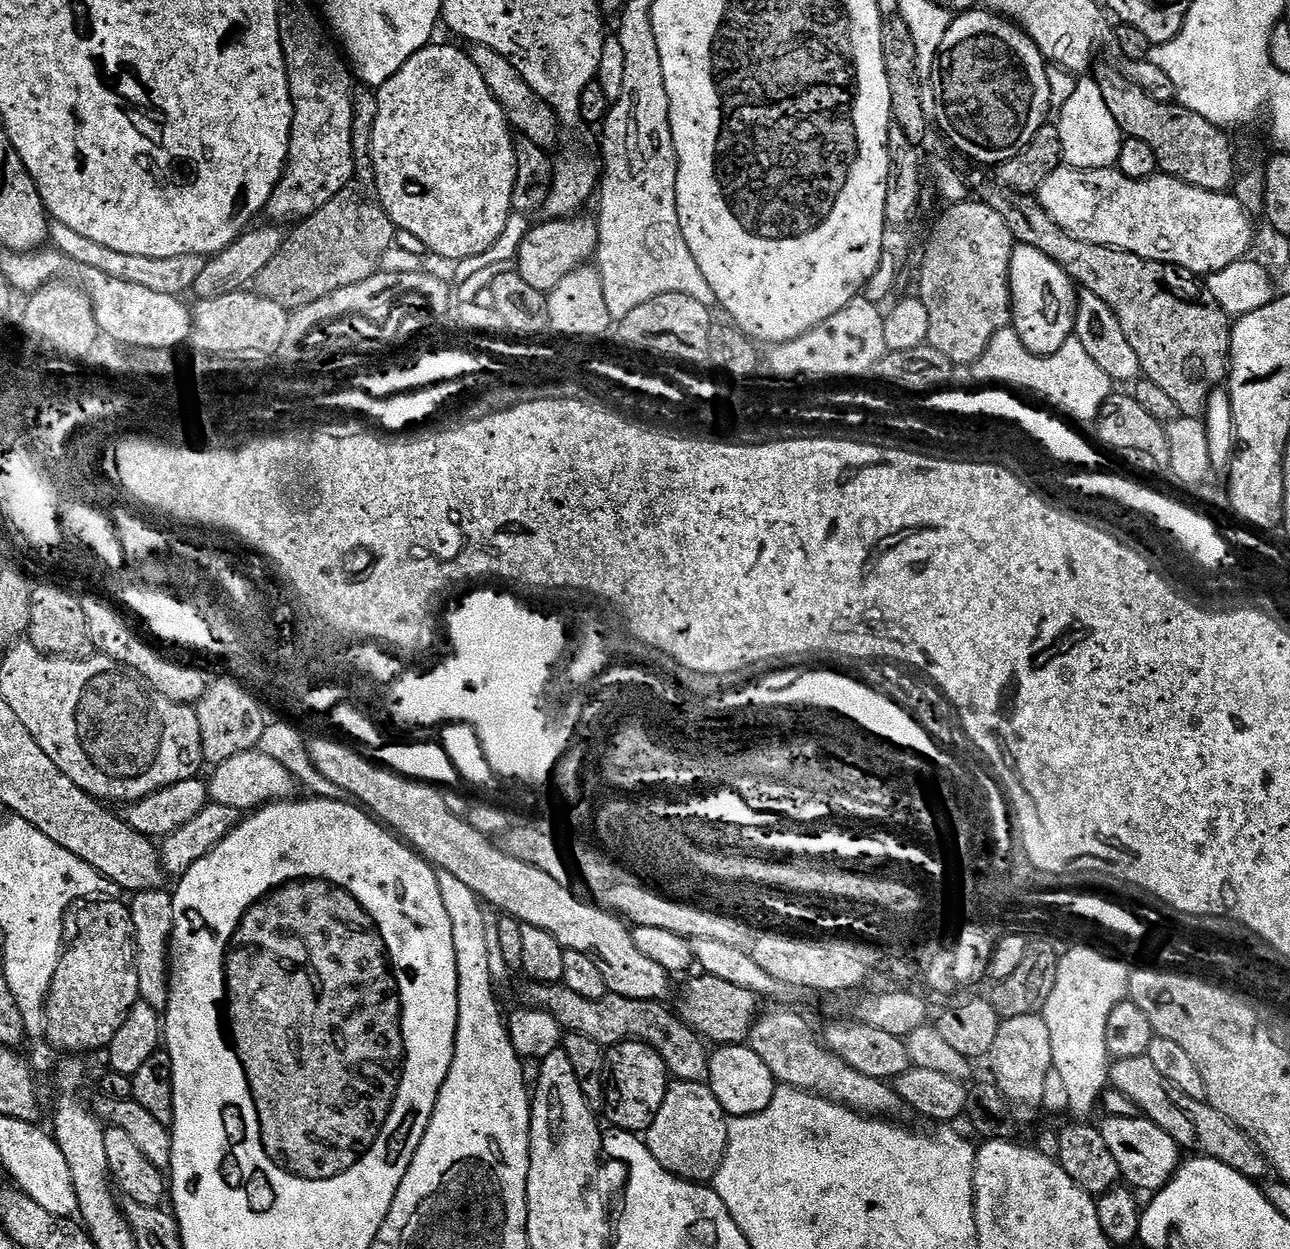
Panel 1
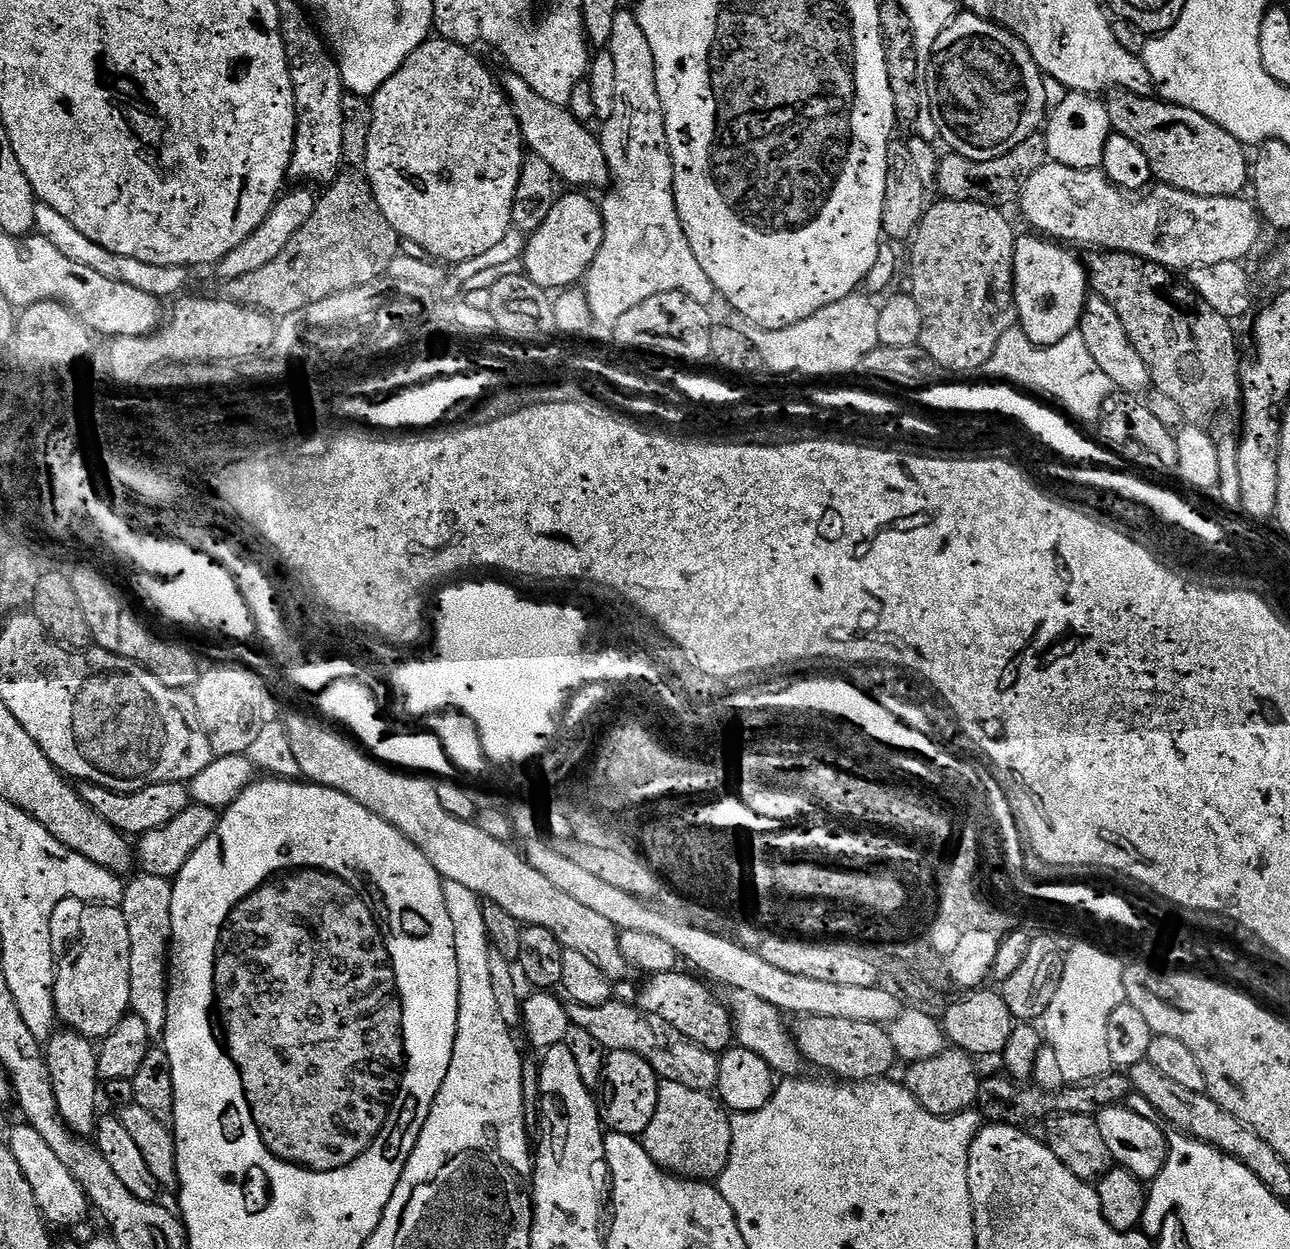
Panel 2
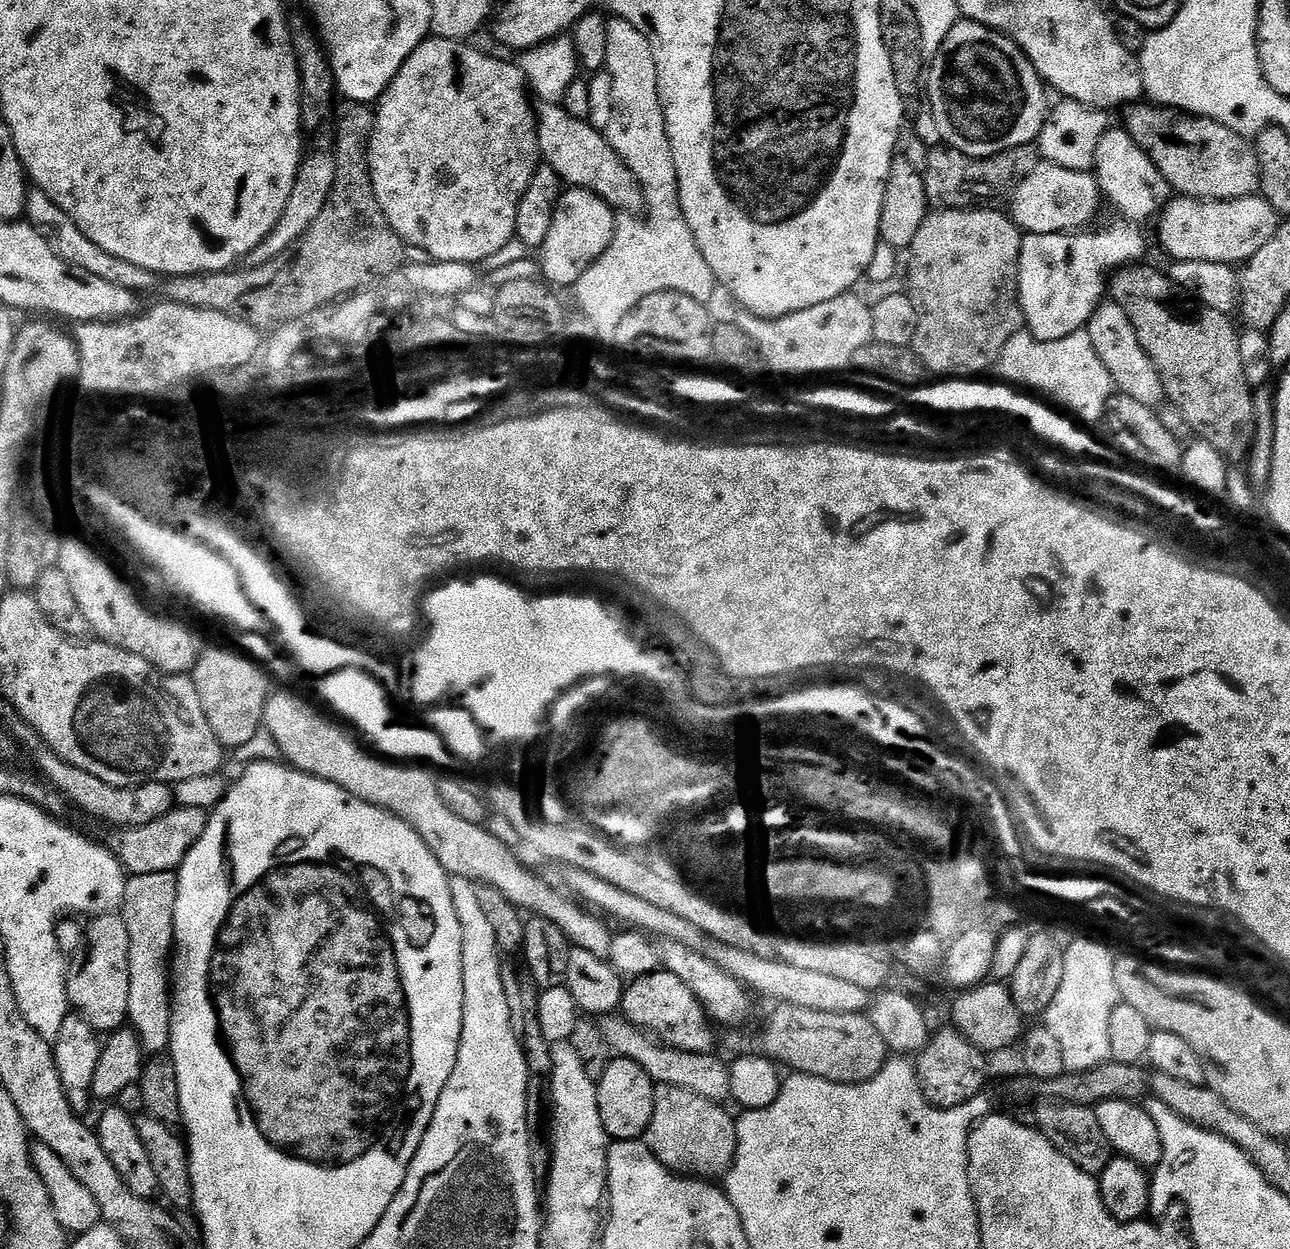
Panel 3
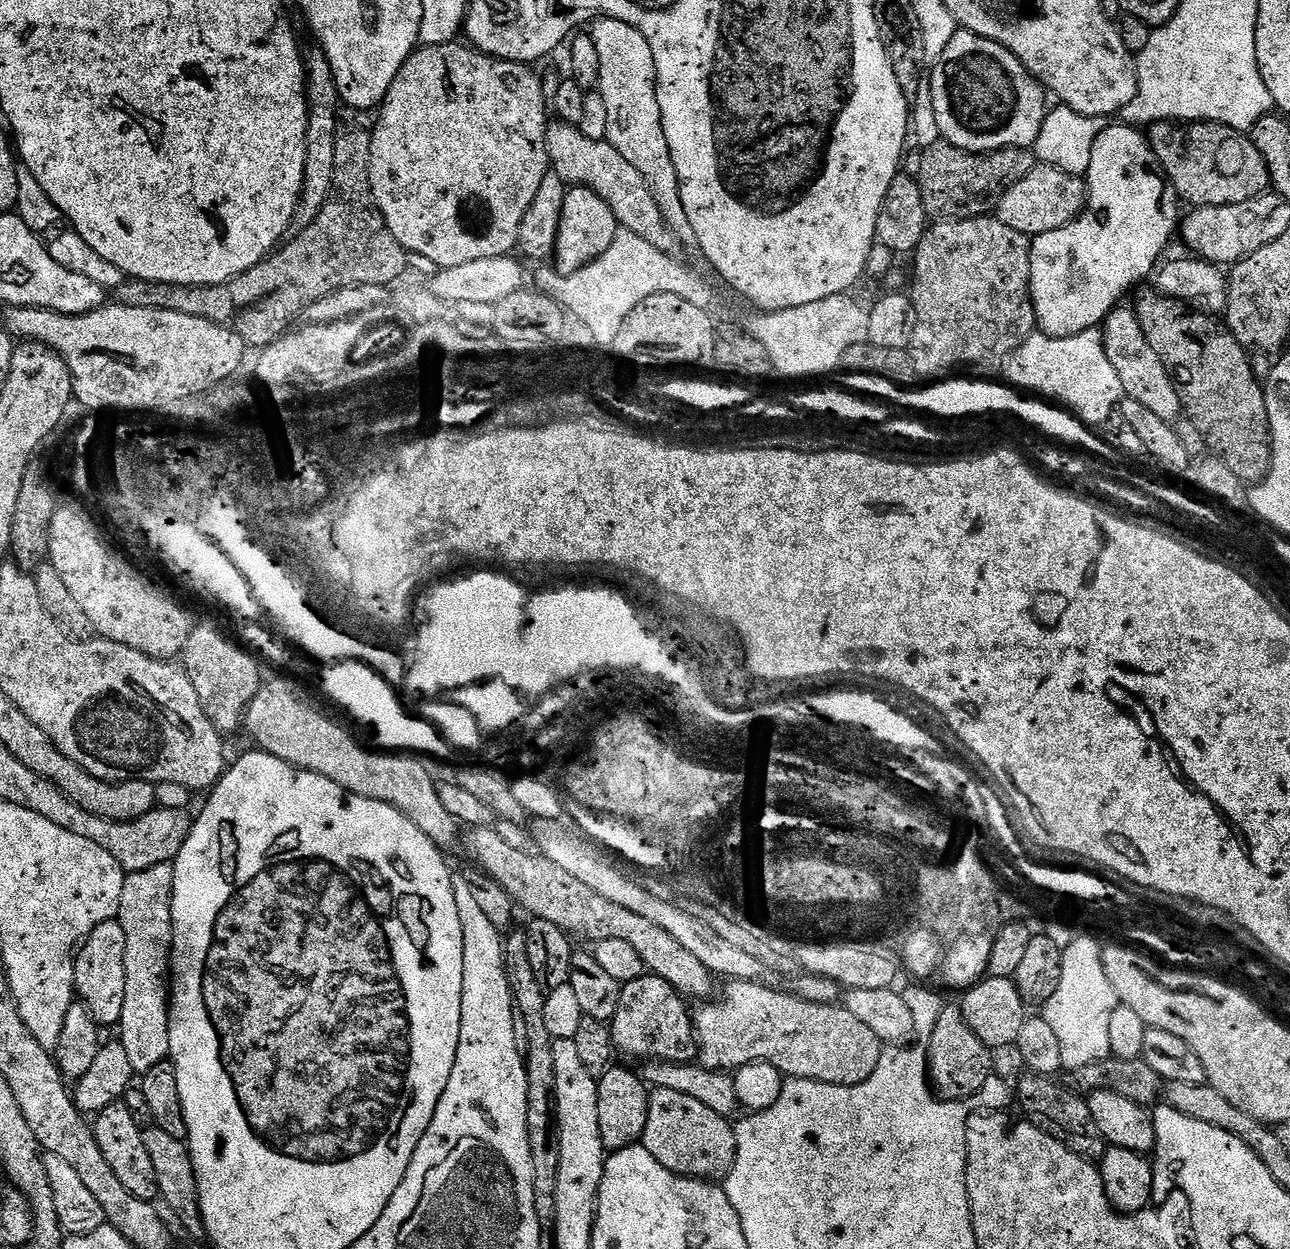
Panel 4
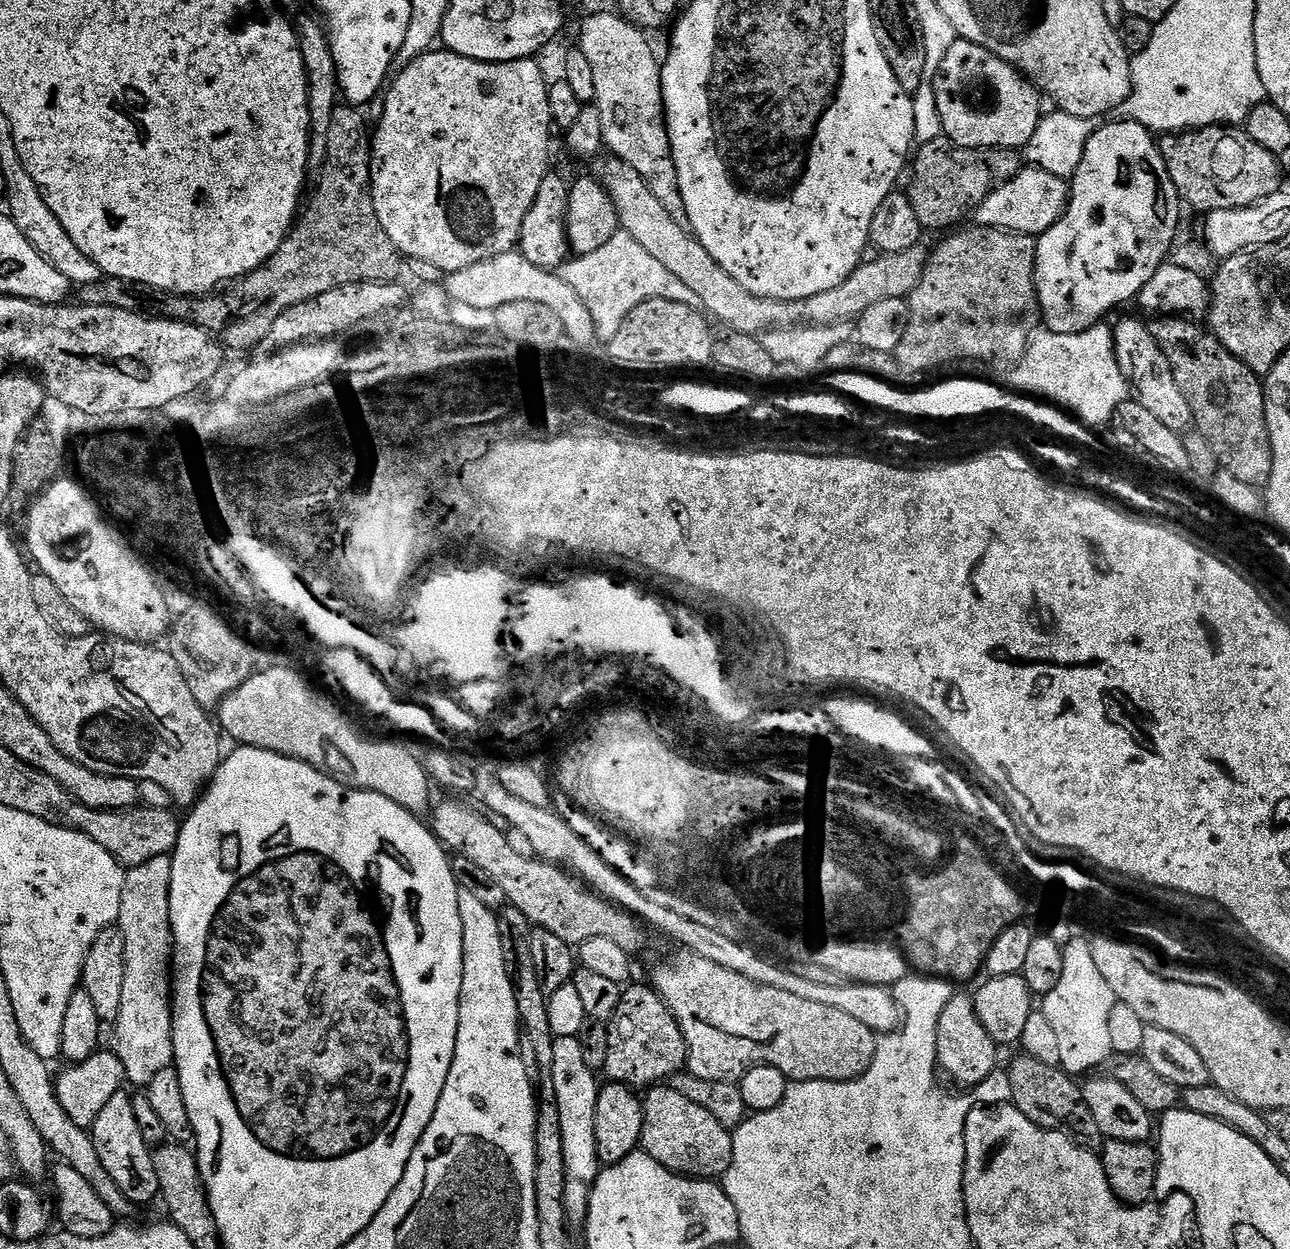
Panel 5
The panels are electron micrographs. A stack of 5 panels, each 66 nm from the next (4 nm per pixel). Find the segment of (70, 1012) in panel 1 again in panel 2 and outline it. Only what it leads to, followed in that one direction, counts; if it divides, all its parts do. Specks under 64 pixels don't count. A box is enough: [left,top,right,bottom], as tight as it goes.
[54,903,132,1042]

